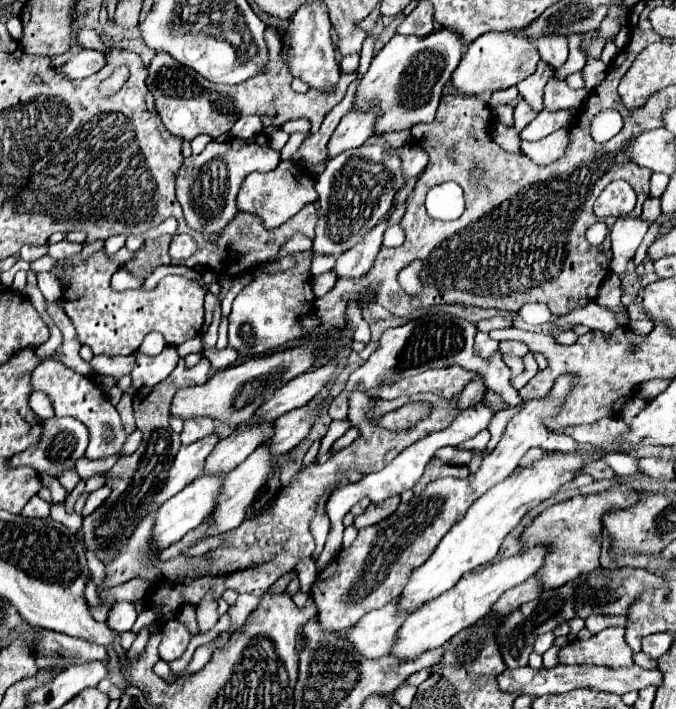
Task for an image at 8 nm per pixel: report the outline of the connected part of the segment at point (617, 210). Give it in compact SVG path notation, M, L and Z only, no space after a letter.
M613 181L597 197L593 211L595 215L627 217L635 207L635 191L625 181Z

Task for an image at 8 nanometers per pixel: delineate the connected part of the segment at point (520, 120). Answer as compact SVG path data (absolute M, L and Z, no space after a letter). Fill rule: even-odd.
M521 99L521 101L515 105L515 129L521 131L527 123L531 123L531 121L535 119L535 115L537 115L537 111L533 111L533 109L525 103L525 99Z

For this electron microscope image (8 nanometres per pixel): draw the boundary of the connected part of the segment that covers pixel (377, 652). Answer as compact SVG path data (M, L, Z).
M393 599L385 607L369 611L357 625L347 631L347 639L361 655L371 659L383 657L397 641L397 631L411 613L413 611L401 611L401 607L397 607L397 599Z

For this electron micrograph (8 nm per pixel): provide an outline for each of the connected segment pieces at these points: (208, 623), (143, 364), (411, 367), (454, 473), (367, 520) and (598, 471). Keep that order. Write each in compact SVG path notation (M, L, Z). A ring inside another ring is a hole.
M209 593L197 607L197 623L199 623L199 635L211 631L211 627L215 627L219 621L219 613L217 613L217 599L213 593Z
M165 347L163 353L159 353L157 357L139 355L137 357L137 366L139 367L136 369L139 379L134 379L132 375L134 386L140 389L141 387L145 387L145 385L153 387L153 385L161 383L173 371L173 367L177 365L177 361L179 361L179 357L177 357L177 349L175 347Z
M423 315L415 321L409 321L407 325L389 329L381 335L379 347L377 351L367 359L367 363L363 367L359 367L357 371L351 373L345 389L339 393L339 397L333 399L331 407L329 407L329 417L331 419L347 419L347 411L349 411L349 395L353 391L361 391L361 393L369 393L373 391L373 387L381 385L381 383L393 383L401 377L411 377L411 375L419 375L427 369L435 369L435 367L449 367L449 365L459 365L465 367L469 371L475 371L479 375L483 375L487 379L489 389L497 391L503 395L503 399L507 401L507 405L515 407L519 405L521 397L519 393L511 387L509 377L511 371L509 367L503 363L501 353L493 355L491 359L481 359L473 353L473 337L475 337L477 329L473 323L461 319L461 317L453 317L453 315Z
M433 457L427 467L425 467L425 473L423 477L419 479L419 483L413 487L413 493L415 495L421 495L421 491L425 491L425 487L435 481L435 479L441 479L441 477L459 477L459 479L465 479L469 475L469 467L461 467L461 465L447 465L443 461L439 461L437 457Z
M393 497L393 499L387 499L385 503L381 503L381 505L369 505L363 515L355 517L355 529L363 529L367 525L375 525L375 523L387 519L393 511L397 511L399 503L401 503L401 499Z
M593 461L593 463L589 463L589 467L581 467L580 473L593 475L597 481L599 481L599 479L611 479L611 477L617 477L617 475L613 473L613 469L611 469L609 465L605 465L603 461Z

